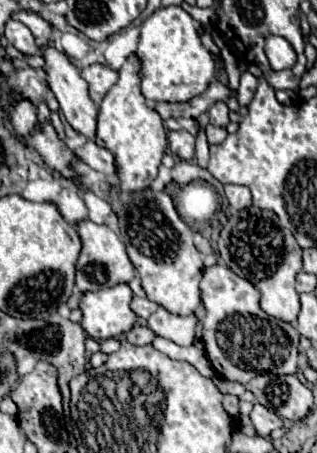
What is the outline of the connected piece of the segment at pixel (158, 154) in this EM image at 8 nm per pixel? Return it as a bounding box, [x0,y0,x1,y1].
[96,54,168,192]

